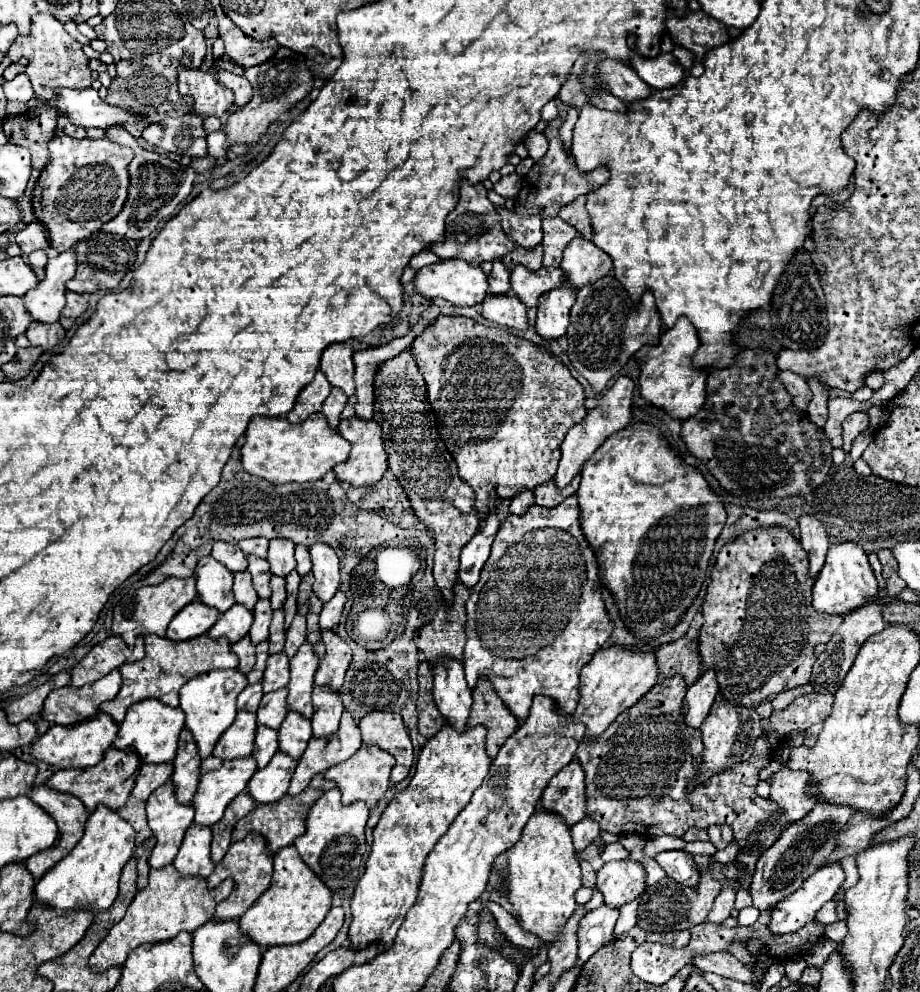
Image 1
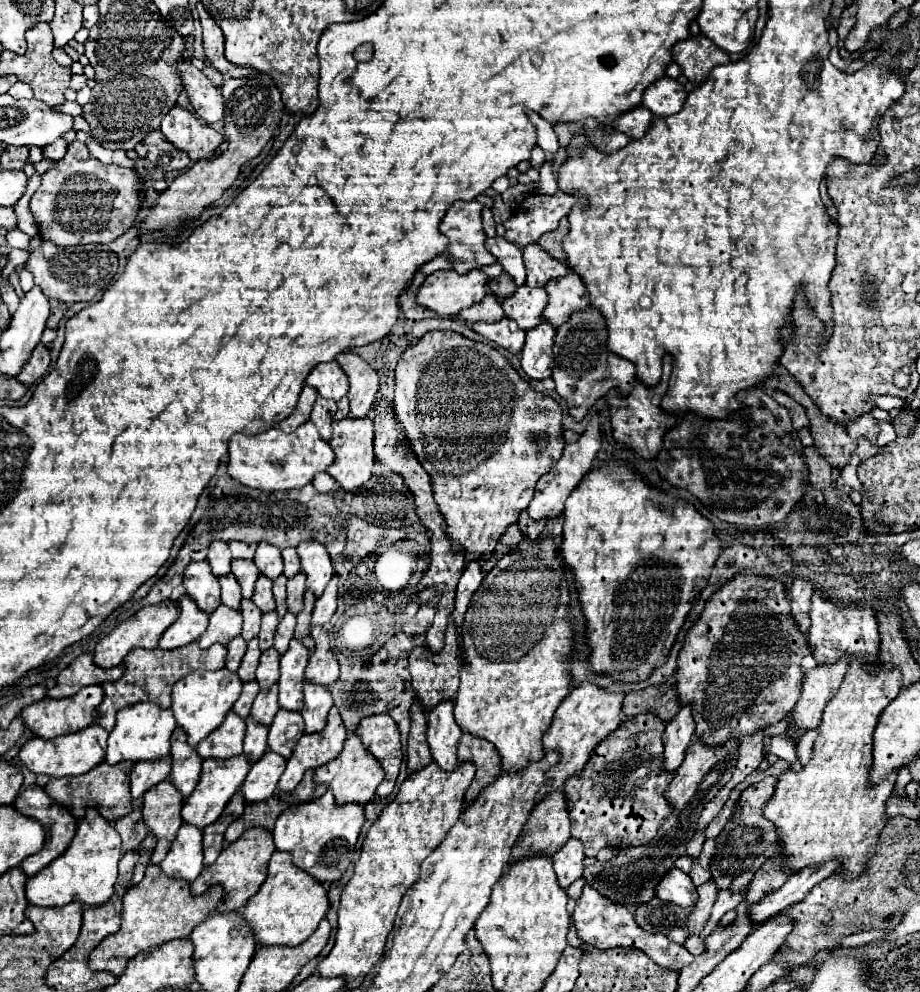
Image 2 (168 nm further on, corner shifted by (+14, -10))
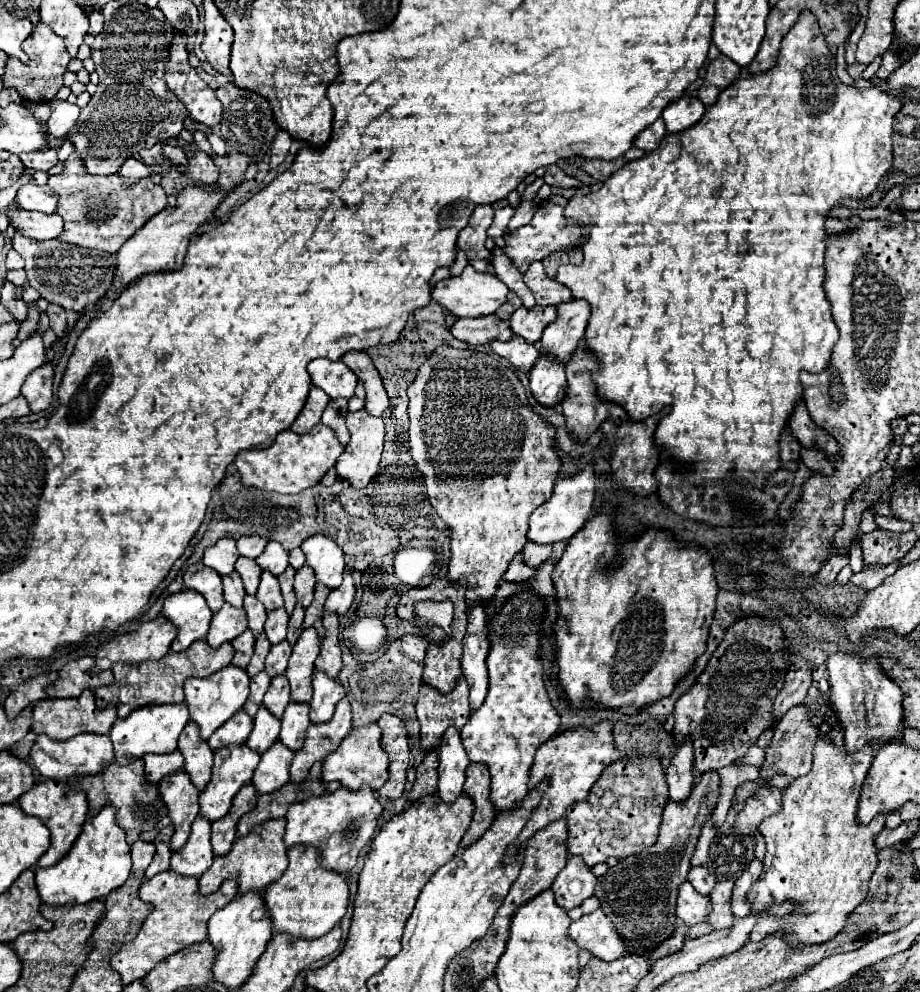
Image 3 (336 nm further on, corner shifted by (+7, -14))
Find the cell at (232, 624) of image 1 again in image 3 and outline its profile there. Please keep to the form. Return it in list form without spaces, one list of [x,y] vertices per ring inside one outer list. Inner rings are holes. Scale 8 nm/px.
[[[224,604],[218,612],[212,614],[206,642],[212,648],[218,648],[224,642],[232,642],[236,636],[240,636],[248,628],[246,624],[248,622],[246,622],[244,608],[236,608],[232,604]]]

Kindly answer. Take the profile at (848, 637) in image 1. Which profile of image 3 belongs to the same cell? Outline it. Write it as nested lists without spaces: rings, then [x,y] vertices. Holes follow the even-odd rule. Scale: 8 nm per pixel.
[[[802,704],[790,708],[790,712],[784,714],[782,720],[774,726],[774,738],[764,750],[766,756],[760,766],[760,780],[770,782],[776,774],[786,774],[792,778],[800,778],[808,774],[812,766],[812,750],[816,744],[816,736],[818,736],[818,728],[812,726],[812,722],[806,718],[806,708]]]

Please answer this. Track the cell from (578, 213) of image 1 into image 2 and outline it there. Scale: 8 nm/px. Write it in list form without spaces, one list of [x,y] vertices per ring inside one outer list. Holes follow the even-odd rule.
[[[565,216],[565,218],[561,218],[557,230],[551,230],[551,232],[547,232],[547,234],[543,234],[543,236],[539,238],[539,244],[541,244],[549,254],[553,254],[553,258],[557,258],[559,262],[565,260],[563,238],[565,238],[567,232],[569,232],[569,220],[567,220],[567,216]]]

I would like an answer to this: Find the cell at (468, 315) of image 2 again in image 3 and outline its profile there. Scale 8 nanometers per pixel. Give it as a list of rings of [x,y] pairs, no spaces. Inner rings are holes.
[[[490,314],[488,318],[458,318],[450,332],[454,338],[470,346],[484,346],[490,344],[492,340],[508,342],[514,336],[508,322],[500,320],[494,314]]]

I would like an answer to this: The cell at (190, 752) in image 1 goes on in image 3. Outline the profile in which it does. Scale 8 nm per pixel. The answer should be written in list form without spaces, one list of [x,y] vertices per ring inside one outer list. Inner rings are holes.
[[[188,722],[186,728],[180,734],[178,748],[184,754],[184,768],[192,778],[192,784],[198,786],[198,790],[206,788],[206,782],[212,774],[212,758],[214,752],[210,750],[208,742],[200,736],[200,730],[196,722]]]

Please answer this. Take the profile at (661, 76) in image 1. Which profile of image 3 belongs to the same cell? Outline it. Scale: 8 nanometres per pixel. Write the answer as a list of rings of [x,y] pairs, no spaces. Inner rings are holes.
[[[684,94],[680,100],[666,106],[666,110],[662,112],[662,120],[666,122],[666,130],[670,134],[676,134],[700,122],[704,112],[706,112],[706,106],[698,98],[690,98]]]

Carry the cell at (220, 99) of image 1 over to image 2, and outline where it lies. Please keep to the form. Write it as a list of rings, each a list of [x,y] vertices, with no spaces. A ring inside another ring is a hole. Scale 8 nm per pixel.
[[[175,104],[161,120],[161,132],[179,150],[185,150],[193,162],[211,158],[215,148],[223,142],[221,132],[179,104]]]

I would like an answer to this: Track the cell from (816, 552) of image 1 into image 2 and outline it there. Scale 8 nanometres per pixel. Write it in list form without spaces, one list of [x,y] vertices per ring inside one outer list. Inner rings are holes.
[[[801,576],[793,578],[791,588],[789,588],[789,598],[791,598],[791,614],[795,618],[795,622],[799,624],[801,632],[805,632],[809,628],[809,598],[813,592],[813,584],[811,580],[803,580]]]

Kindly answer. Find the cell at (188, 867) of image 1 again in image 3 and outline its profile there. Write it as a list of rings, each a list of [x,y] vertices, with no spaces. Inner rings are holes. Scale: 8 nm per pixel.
[[[198,816],[192,824],[192,834],[188,842],[182,846],[182,850],[176,850],[172,854],[170,868],[176,874],[200,878],[200,874],[204,874],[212,866],[212,860],[214,854],[210,846],[210,820]]]

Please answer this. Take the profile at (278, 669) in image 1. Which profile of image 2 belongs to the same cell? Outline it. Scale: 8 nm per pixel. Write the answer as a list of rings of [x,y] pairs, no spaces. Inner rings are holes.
[[[269,648],[261,654],[259,666],[257,666],[257,682],[261,690],[267,690],[275,686],[279,680],[279,654],[275,648]]]

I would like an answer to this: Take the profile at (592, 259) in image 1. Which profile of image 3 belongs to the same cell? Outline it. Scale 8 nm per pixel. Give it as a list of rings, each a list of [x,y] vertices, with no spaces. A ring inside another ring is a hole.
[[[566,302],[558,306],[558,320],[548,326],[540,338],[540,352],[550,360],[568,364],[578,342],[584,336],[588,324],[588,304],[586,302]]]

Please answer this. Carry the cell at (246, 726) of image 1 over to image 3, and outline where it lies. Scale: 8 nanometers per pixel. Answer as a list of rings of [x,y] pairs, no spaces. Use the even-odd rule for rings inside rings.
[[[240,710],[236,712],[228,722],[224,722],[210,738],[208,738],[208,744],[212,750],[218,750],[218,748],[224,748],[224,746],[230,746],[230,744],[246,744],[248,740],[248,734],[252,732],[252,718]]]

